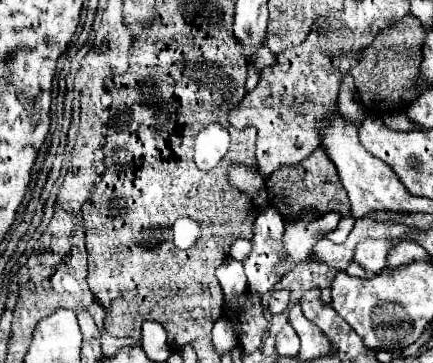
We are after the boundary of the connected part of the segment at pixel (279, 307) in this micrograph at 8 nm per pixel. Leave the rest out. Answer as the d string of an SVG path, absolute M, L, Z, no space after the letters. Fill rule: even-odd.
M278 291L278 293L272 293L266 309L268 309L270 315L276 315L276 313L282 313L288 305L290 305L290 293L288 291Z

